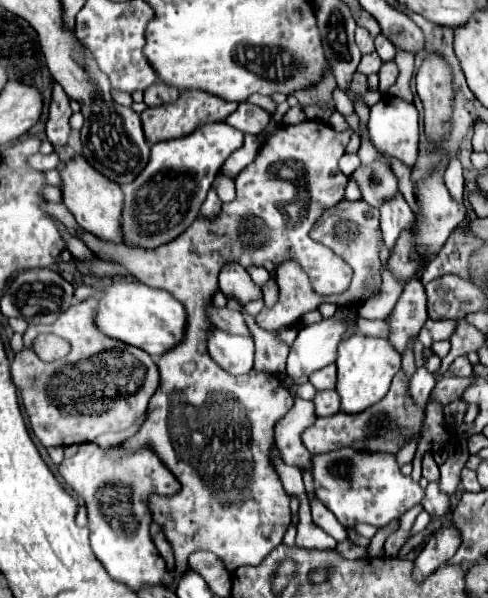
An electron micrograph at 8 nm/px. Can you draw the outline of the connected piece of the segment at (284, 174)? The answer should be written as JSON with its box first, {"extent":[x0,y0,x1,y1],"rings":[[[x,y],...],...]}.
{"extent":[77,121,351,573],"rings":[[[301,121],[297,125],[279,125],[273,135],[265,139],[253,163],[249,163],[235,177],[237,197],[231,203],[223,203],[221,213],[213,219],[197,217],[197,223],[181,233],[173,243],[159,247],[157,251],[147,251],[129,245],[115,245],[109,241],[101,241],[91,233],[77,229],[77,237],[97,255],[105,255],[105,259],[113,259],[121,263],[125,269],[133,273],[133,277],[149,287],[169,291],[177,301],[181,301],[187,309],[187,331],[185,341],[175,349],[161,355],[157,367],[161,371],[161,383],[155,395],[149,401],[149,417],[143,423],[141,431],[125,441],[125,447],[151,447],[161,461],[171,469],[171,473],[181,483],[181,493],[173,497],[151,495],[149,509],[153,513],[153,521],[163,527],[167,541],[175,551],[177,573],[185,573],[189,569],[189,555],[195,551],[209,551],[217,555],[223,567],[233,573],[239,565],[257,565],[265,559],[269,551],[273,551],[281,541],[291,523],[289,503],[291,497],[285,493],[279,473],[271,461],[271,451],[275,449],[273,425],[293,407],[293,393],[277,381],[277,377],[251,371],[247,375],[231,375],[221,369],[211,355],[207,353],[207,339],[211,335],[213,323],[207,315],[207,305],[211,303],[215,291],[219,289],[217,275],[227,263],[239,263],[241,267],[263,267],[267,261],[273,265],[281,265],[283,261],[295,261],[307,273],[311,289],[317,295],[335,295],[343,293],[351,283],[351,267],[337,257],[331,249],[321,243],[315,243],[309,237],[311,227],[321,217],[321,213],[333,205],[337,205],[343,195],[349,177],[341,173],[337,161],[341,159],[347,143],[351,139],[351,131],[335,131],[331,125],[323,121]]]}

